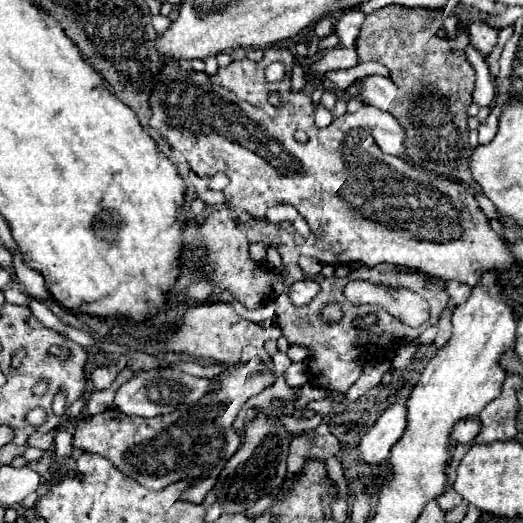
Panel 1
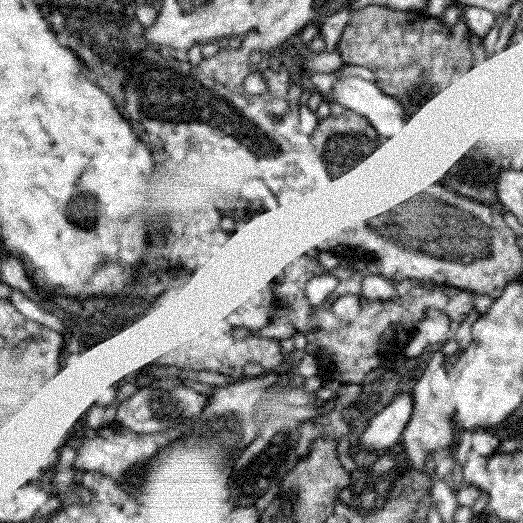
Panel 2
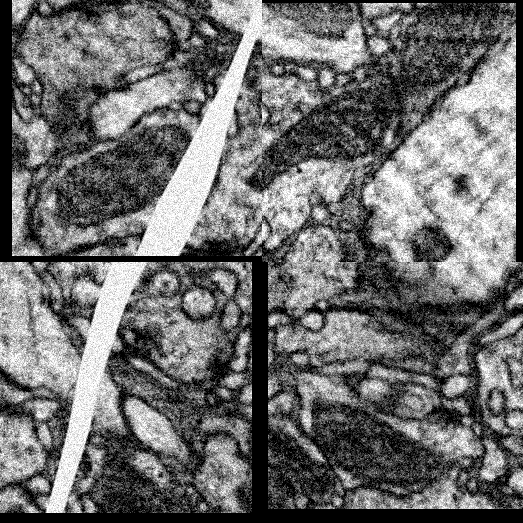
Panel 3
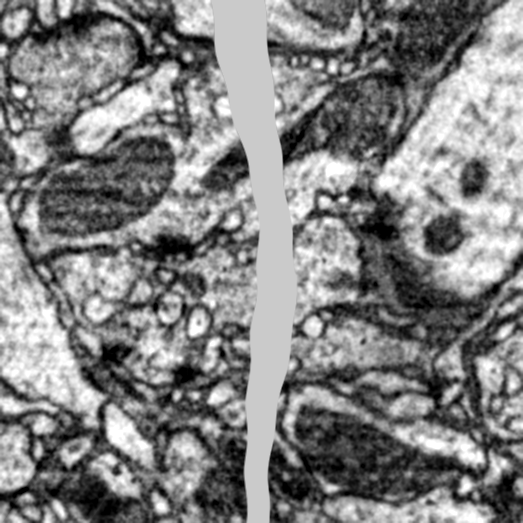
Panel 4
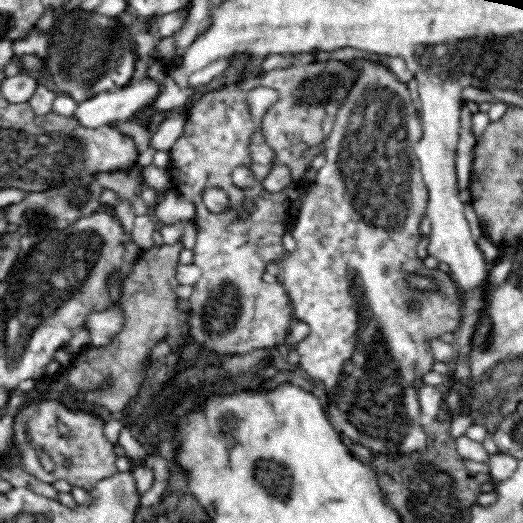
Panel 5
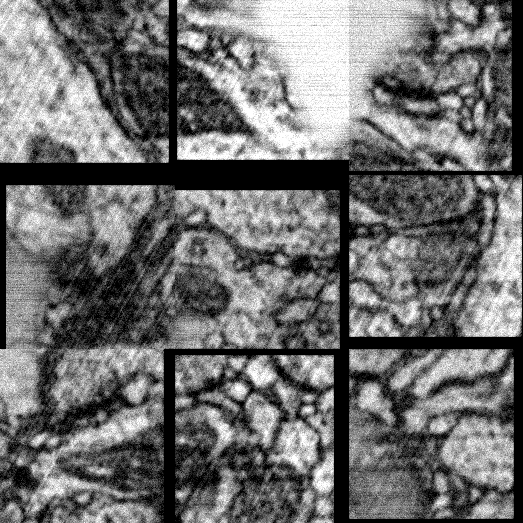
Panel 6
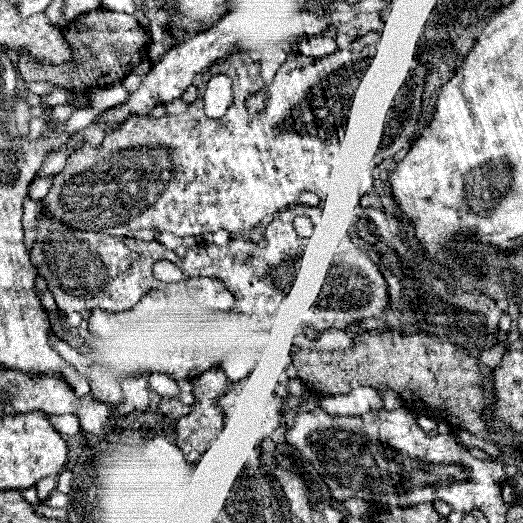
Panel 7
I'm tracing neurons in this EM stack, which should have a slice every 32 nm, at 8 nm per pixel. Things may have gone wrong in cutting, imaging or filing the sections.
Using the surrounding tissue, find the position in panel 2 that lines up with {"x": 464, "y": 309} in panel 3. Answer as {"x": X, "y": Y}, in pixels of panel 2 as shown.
{"x": 71, "y": 291}

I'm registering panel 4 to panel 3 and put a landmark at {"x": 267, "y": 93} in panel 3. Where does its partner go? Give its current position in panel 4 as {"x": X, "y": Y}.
{"x": 284, "y": 86}

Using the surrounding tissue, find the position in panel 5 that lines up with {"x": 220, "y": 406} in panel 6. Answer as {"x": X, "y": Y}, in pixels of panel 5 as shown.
{"x": 123, "y": 238}

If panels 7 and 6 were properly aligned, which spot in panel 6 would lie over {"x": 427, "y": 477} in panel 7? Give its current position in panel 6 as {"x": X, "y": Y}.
{"x": 100, "y": 469}

